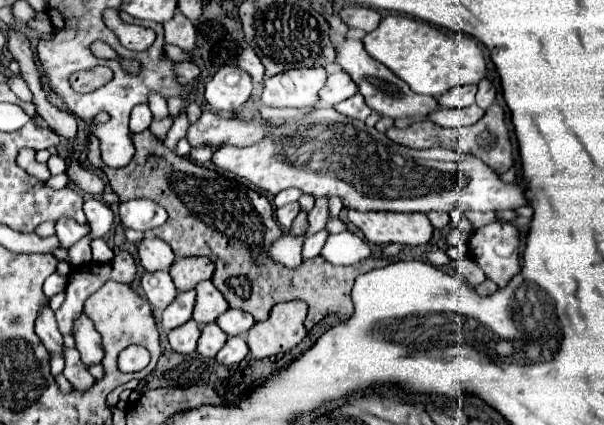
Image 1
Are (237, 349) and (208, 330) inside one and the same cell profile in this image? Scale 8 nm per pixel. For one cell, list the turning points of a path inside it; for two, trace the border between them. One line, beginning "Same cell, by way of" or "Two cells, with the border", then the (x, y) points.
Two cells, with the border (215, 358), (215, 356), (218, 354), (218, 351), (220, 351), (220, 349), (224, 347), (226, 341), (229, 338)

